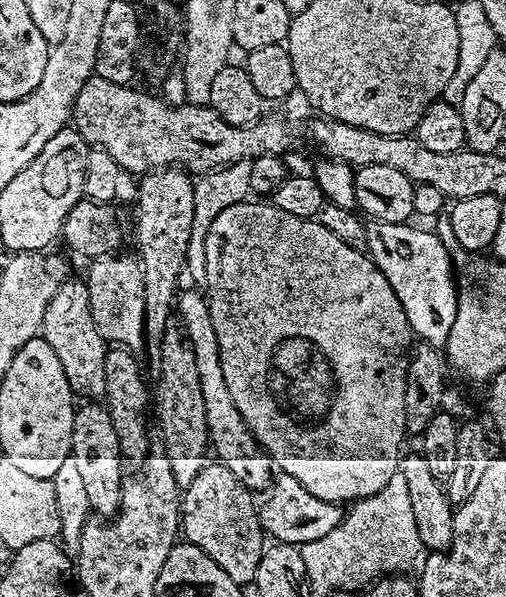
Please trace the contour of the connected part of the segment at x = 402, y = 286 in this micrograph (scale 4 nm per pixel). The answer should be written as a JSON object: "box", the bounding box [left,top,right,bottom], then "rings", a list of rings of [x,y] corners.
{"box":[367,222,458,330],"rings":[[[372,222],[368,224],[367,255],[378,266],[378,270],[390,282],[398,302],[402,302],[402,310],[408,319],[408,327],[417,330],[424,324],[424,311],[428,308],[428,296],[449,296],[448,312],[458,310],[458,283],[452,273],[454,257],[449,245],[440,241],[439,235],[433,232],[419,232],[412,228],[411,223],[382,224]]]}

